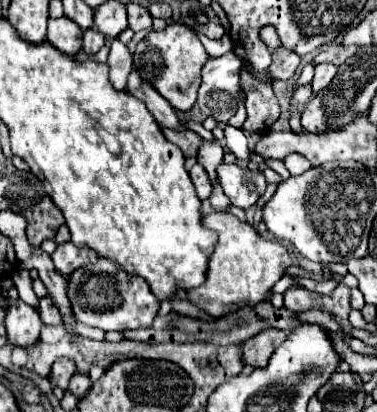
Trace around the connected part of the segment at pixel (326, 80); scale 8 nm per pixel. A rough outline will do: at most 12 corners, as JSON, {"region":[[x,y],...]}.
{"region":[[321,63],[315,67],[313,93],[331,83],[337,65]]}

